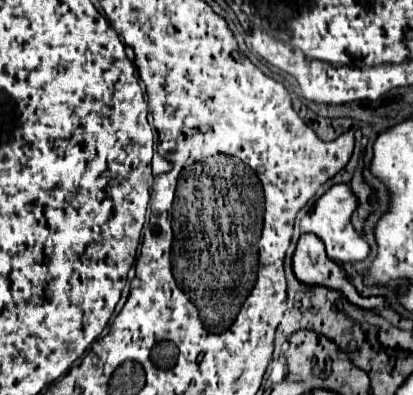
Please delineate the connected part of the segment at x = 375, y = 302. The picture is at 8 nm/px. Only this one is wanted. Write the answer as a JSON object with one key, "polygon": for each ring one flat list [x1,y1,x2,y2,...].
{"polygon":[[304,233,296,245,294,275,306,285,314,283,314,285,338,289,358,307,374,309,374,307,386,305,384,297,368,297,368,299,360,297,358,291,352,287,352,283,346,279,346,275,340,271,338,263,334,263,326,257,324,245,314,233]]}

